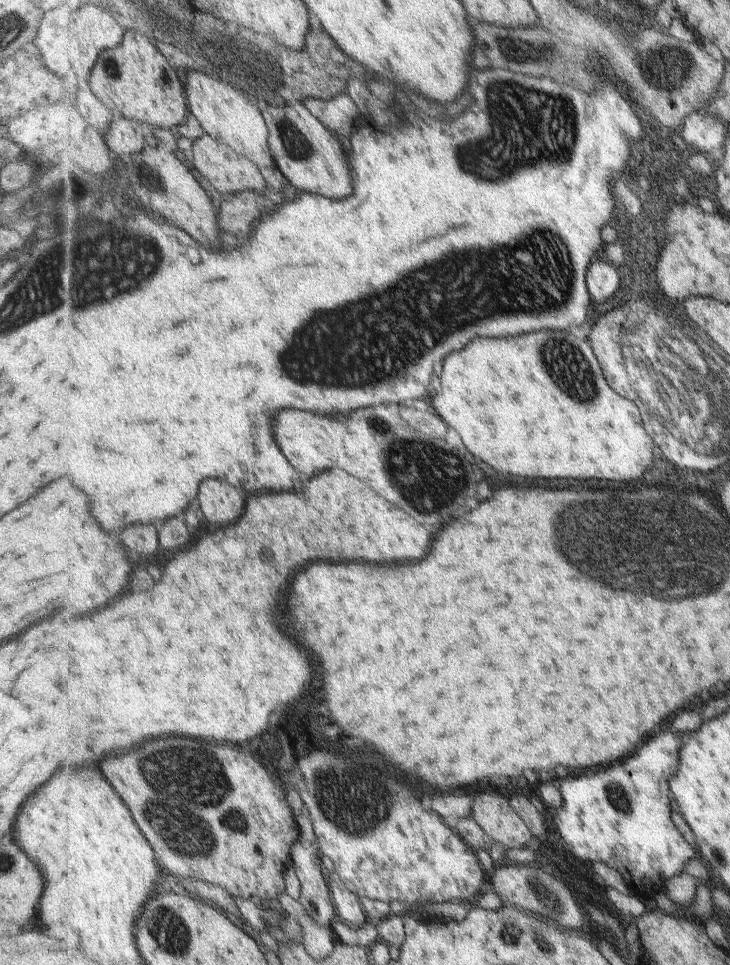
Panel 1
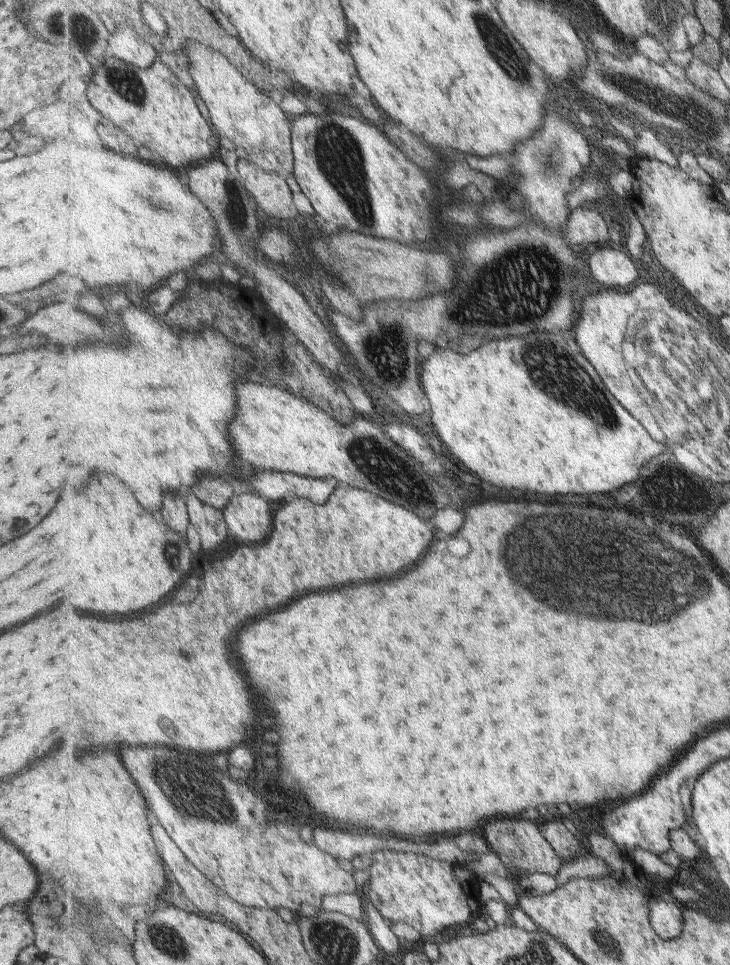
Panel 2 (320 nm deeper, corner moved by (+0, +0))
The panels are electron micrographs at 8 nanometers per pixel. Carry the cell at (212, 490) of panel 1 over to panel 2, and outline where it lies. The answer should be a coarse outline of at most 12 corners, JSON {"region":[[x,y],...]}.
{"region":[[239,490],[224,510],[230,534],[267,542],[269,502]]}

